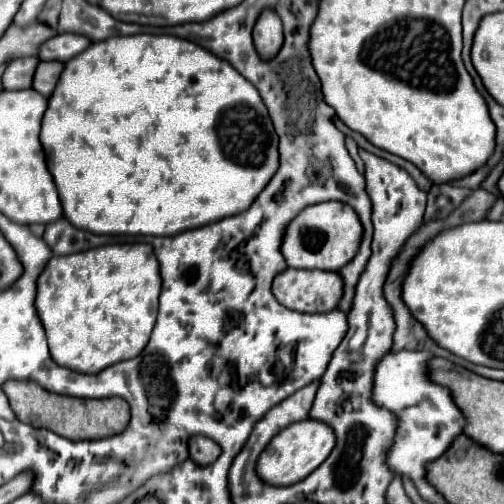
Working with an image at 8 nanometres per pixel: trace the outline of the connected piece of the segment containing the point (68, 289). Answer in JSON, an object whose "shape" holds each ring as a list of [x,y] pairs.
{"shape":[[[148,243],[106,245],[72,255],[54,255],[38,277],[36,297],[36,309],[48,335],[52,359],[72,371],[94,375],[114,363],[140,355],[148,345],[152,327],[156,323],[160,289],[162,279],[158,273],[158,261],[152,245]]]}

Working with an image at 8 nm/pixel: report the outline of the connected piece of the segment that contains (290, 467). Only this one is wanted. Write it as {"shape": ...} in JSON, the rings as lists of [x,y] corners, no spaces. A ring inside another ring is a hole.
{"shape":[[[304,419],[304,421],[292,423],[286,429],[282,429],[262,451],[258,465],[256,465],[256,473],[260,479],[264,479],[270,485],[298,483],[304,477],[308,477],[320,463],[324,463],[328,459],[328,455],[332,453],[334,445],[336,445],[334,437],[336,437],[334,431],[330,427],[326,427],[322,421]]]}

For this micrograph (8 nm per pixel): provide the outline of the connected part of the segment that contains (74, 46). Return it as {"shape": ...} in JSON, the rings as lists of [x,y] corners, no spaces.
{"shape":[[[62,33],[56,35],[52,39],[48,39],[42,47],[40,47],[40,61],[70,61],[72,57],[76,57],[78,53],[82,53],[84,49],[88,49],[88,45],[92,45],[92,41],[88,41],[88,37],[80,37],[76,33]]]}

